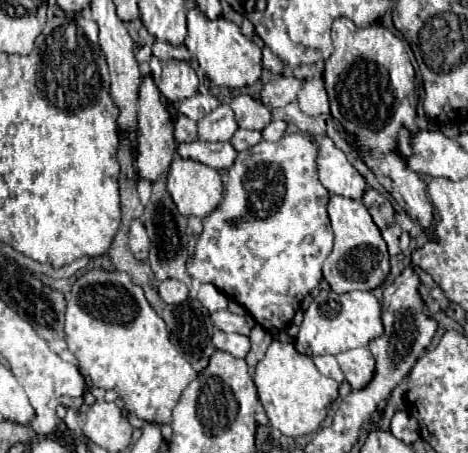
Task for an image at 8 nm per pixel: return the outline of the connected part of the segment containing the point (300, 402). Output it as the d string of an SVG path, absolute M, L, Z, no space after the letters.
M273 340L265 352L265 358L255 366L253 374L259 402L267 412L271 426L279 430L283 436L305 436L321 426L325 420L331 402L339 396L339 384L333 378L323 376L315 364L299 354L291 342Z

